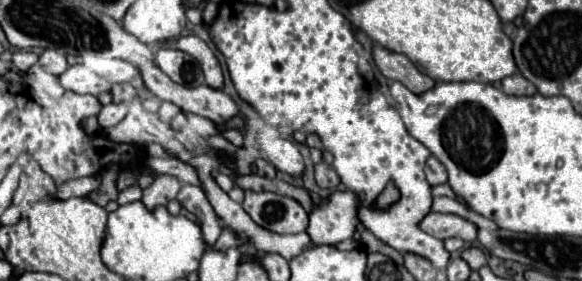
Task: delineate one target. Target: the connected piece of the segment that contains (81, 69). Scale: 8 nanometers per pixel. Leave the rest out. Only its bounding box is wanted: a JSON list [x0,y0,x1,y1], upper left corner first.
[59,64,111,94]

